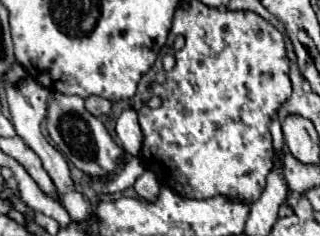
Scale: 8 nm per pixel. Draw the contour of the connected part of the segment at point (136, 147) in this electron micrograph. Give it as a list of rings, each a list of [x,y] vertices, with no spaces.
[[[128,108],[118,116],[116,136],[128,154],[132,156],[140,154],[140,126],[136,122],[136,110]]]

